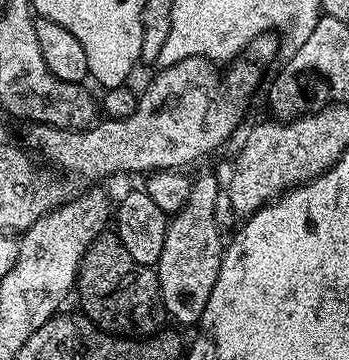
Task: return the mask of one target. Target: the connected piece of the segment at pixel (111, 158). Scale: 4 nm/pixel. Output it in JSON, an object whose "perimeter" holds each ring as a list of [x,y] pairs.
{"perimeter":[[[274,35],[259,36],[245,52],[245,56],[252,61],[243,60],[244,58],[236,59],[224,76],[219,76],[218,70],[215,69],[218,67],[212,61],[204,60],[202,56],[190,56],[168,68],[160,67],[159,73],[148,82],[147,89],[138,93],[139,101],[133,114],[120,120],[103,118],[78,130],[28,123],[26,147],[32,153],[40,152],[52,169],[71,178],[80,176],[83,180],[91,180],[87,182],[103,182],[99,180],[105,179],[106,176],[115,176],[118,172],[150,174],[156,170],[186,169],[188,167],[186,164],[191,164],[194,160],[217,151],[234,134],[235,127],[242,122],[243,111],[246,110],[247,103],[250,102],[251,95],[259,84],[259,68],[255,64],[269,63],[274,58],[275,52],[277,56],[280,48],[280,41]]]}

